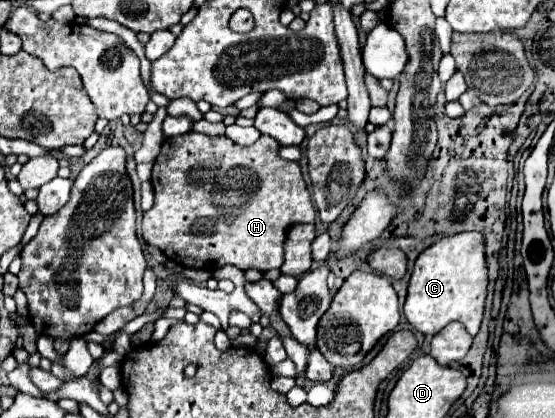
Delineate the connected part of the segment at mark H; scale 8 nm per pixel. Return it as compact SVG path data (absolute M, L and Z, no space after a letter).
M198 132L166 138L152 168L152 186L156 192L154 206L144 212L142 220L146 244L160 248L168 260L186 268L216 270L226 264L242 270L258 268L264 272L280 268L284 262L282 242L286 230L300 222L314 222L316 208L300 164L280 158L278 148L280 144L270 136L260 136L246 148L230 142L226 136L206 136Z

